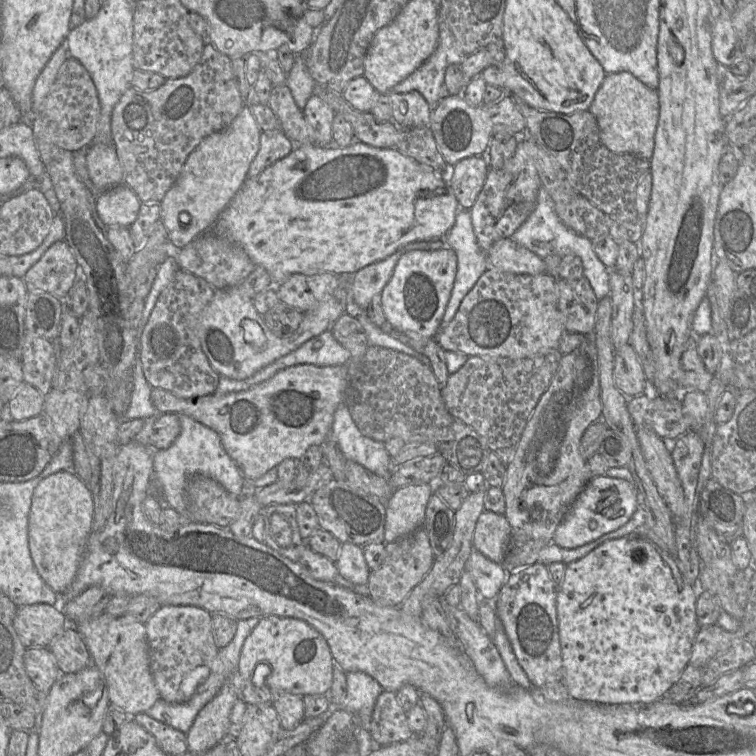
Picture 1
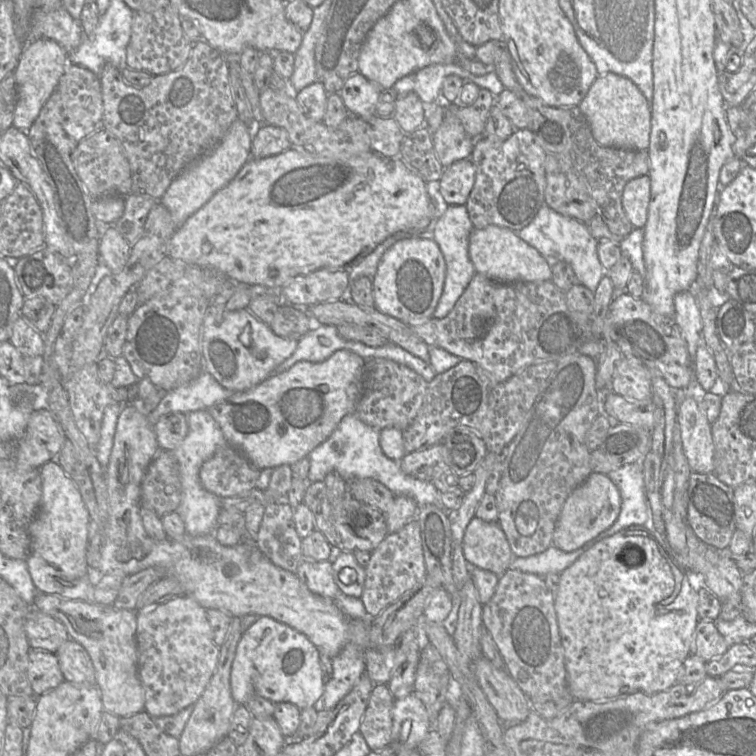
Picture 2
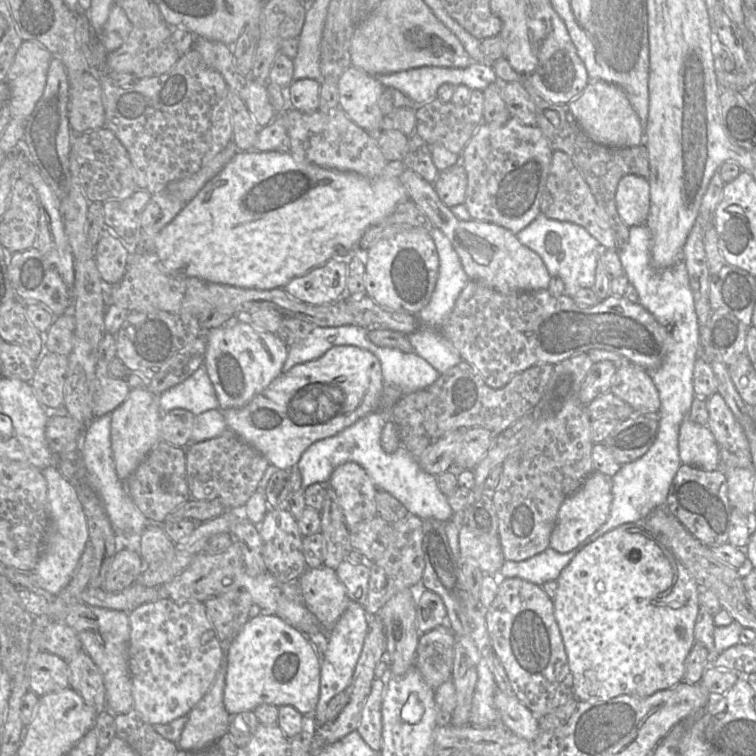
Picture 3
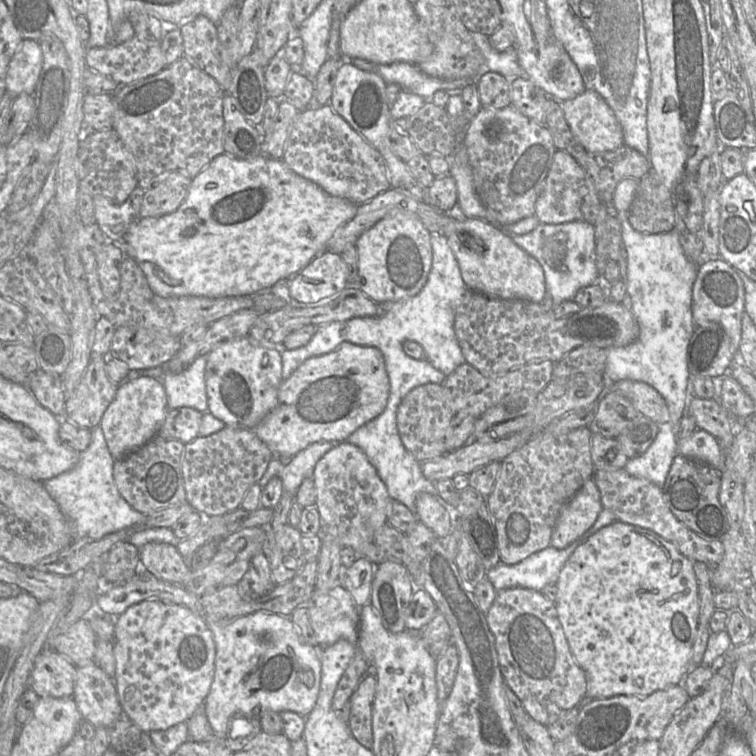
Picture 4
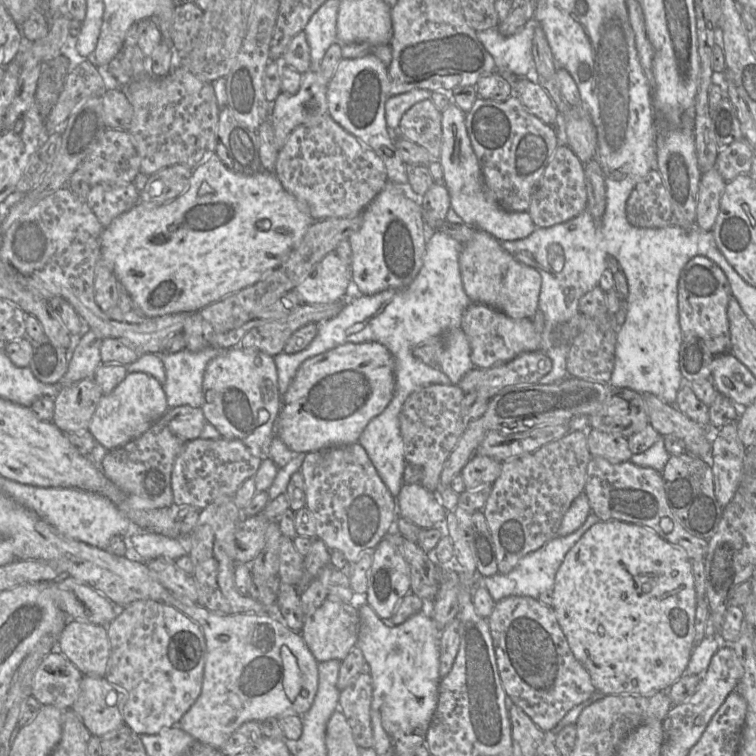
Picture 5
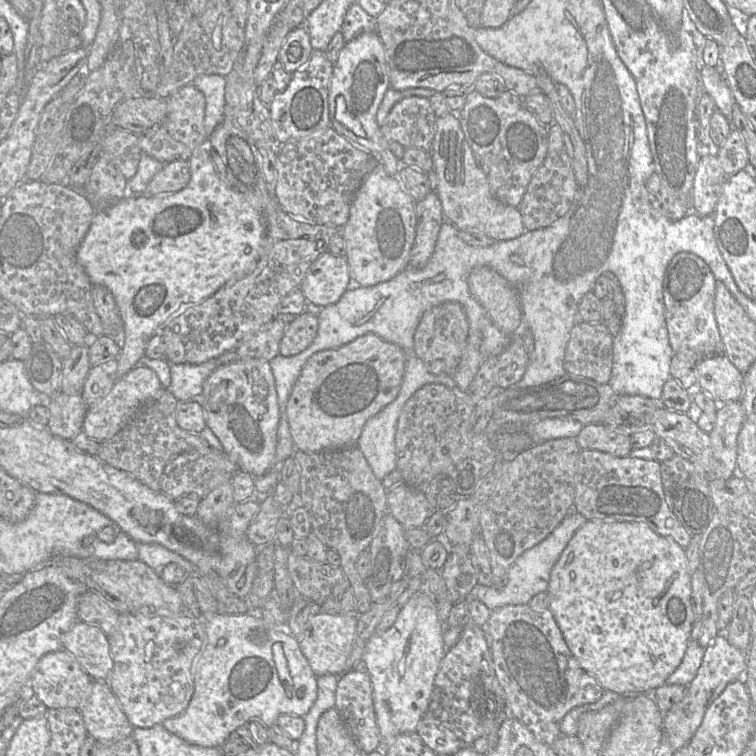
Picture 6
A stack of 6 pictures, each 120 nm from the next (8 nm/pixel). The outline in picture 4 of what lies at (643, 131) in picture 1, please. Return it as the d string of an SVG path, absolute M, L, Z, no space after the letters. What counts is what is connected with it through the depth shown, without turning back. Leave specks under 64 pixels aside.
M584 90L573 99L561 102L565 120L574 138L589 152L613 151L624 144L622 128L612 109L595 91Z

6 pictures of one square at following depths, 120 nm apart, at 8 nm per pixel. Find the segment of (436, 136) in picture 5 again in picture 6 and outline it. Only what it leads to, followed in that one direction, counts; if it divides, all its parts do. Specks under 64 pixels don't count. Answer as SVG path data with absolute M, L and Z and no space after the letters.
M410 96L393 106L380 130L387 141L431 152L437 118L429 98Z

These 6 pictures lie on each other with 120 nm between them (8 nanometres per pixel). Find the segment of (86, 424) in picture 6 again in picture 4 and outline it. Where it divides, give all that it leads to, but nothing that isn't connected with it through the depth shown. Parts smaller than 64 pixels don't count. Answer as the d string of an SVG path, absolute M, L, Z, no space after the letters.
M140 376L117 385L116 395L104 412L99 425L112 457L120 460L158 435L169 408L164 386L158 379Z

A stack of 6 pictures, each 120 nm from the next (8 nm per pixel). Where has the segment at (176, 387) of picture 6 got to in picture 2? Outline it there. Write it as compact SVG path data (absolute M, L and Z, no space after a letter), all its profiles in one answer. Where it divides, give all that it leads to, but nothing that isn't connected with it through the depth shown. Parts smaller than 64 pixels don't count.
M204 370L193 381L166 393L150 414L150 423L155 426L161 416L171 412L188 414L192 411L208 410L234 394L234 391L222 387Z

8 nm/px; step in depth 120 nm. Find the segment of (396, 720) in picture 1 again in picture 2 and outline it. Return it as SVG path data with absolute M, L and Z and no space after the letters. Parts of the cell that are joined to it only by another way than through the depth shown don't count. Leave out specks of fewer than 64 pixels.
M374 684L359 727L371 751L379 751L391 744L394 700L387 685Z

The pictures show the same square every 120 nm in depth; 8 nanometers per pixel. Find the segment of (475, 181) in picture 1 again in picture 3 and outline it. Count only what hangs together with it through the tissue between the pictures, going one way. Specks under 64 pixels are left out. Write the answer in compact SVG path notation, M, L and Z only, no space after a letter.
M458 163L445 171L441 171L433 185L441 201L449 208L463 204L468 185L464 166Z

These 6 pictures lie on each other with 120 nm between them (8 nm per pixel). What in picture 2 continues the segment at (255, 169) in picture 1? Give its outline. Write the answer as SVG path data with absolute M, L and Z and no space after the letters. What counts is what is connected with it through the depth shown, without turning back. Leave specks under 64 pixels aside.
M267 123L256 125L251 143L252 158L266 158L291 147L292 143L285 129Z

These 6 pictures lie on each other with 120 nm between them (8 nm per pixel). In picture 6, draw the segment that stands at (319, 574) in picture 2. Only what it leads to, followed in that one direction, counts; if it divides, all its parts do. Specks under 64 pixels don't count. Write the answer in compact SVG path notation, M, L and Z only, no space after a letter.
M319 612L310 619L302 639L297 640L302 654L316 677L327 674L340 676L346 671L346 663L352 650L357 624L357 613Z

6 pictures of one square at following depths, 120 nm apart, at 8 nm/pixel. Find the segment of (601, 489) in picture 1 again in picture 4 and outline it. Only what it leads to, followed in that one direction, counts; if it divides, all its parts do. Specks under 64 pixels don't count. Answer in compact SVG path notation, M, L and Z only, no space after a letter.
M588 478L561 510L550 545L566 548L592 527L602 509L599 489L593 478Z

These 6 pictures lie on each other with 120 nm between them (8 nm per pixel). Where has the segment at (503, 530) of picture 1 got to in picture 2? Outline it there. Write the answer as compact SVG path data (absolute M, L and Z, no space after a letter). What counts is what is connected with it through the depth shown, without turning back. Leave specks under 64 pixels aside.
M477 517L467 525L461 546L470 565L498 576L510 568L514 557L498 522L486 522Z

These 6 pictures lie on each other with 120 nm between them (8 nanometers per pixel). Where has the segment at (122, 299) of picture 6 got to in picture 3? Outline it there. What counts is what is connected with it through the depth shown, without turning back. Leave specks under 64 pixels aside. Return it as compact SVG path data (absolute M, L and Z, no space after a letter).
M258 150L238 152L222 171L207 182L180 213L159 232L155 239L155 252L170 275L197 277L213 283L240 288L259 290L284 288L293 278L303 276L329 260L344 262L348 265L357 255L365 257L367 251L360 248L360 240L364 232L391 214L398 204L409 199L407 190L399 178L399 173L403 168L402 162L389 162L380 175L369 178L352 171L343 172L302 163L297 161L290 152Z

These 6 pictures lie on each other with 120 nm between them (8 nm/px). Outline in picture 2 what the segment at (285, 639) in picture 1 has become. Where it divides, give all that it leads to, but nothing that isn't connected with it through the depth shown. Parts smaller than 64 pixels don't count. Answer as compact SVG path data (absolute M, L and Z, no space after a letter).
M260 616L243 632L231 666L231 696L237 705L245 705L253 697L262 697L274 704L288 702L300 710L312 707L323 694L324 677L316 646L302 633L268 616Z

